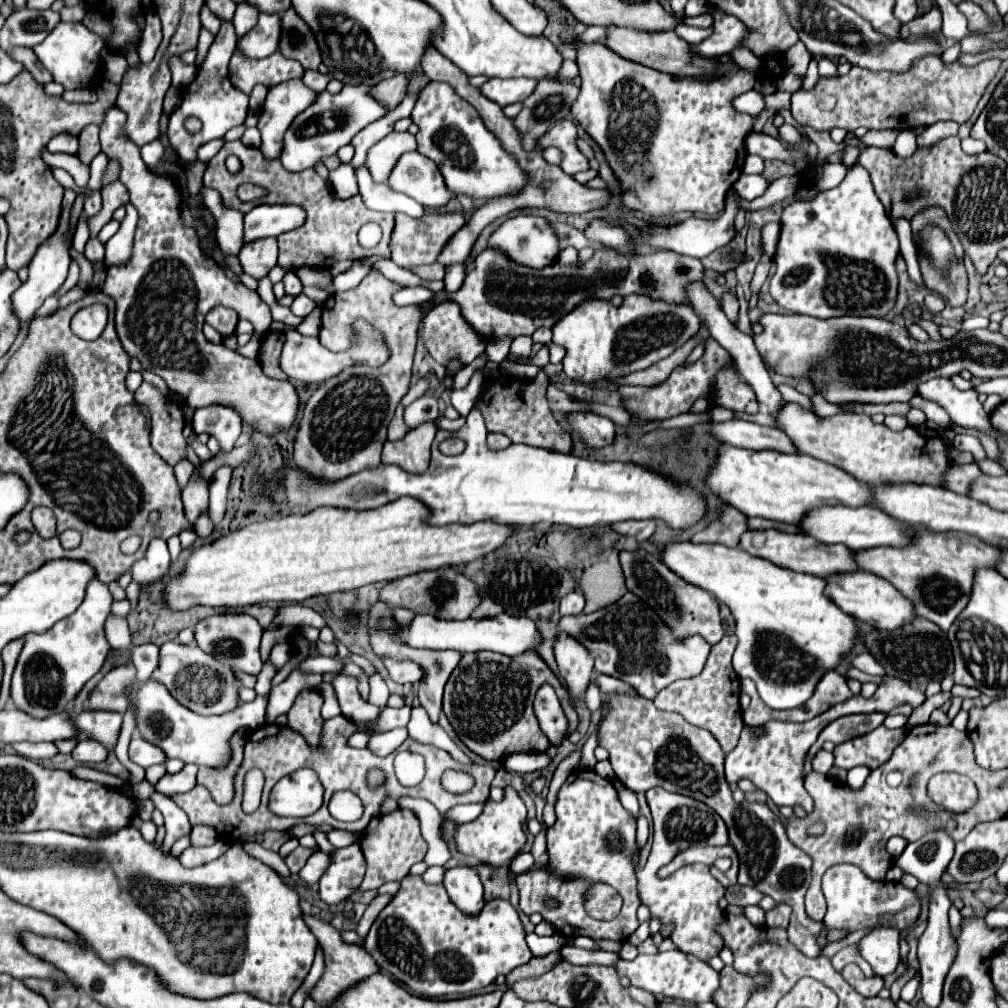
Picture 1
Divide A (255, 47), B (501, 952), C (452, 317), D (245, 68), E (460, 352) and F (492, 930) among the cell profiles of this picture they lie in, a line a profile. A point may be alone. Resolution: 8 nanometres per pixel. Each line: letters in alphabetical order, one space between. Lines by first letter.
A
B F
C E
D

